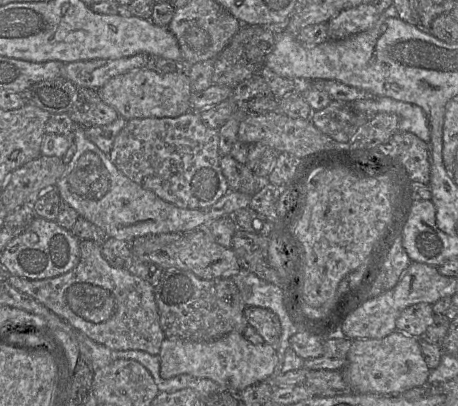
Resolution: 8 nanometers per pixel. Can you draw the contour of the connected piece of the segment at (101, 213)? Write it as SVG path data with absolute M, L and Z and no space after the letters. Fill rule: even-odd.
M75 126L72 142L76 152L55 187L63 202L103 229L107 237L133 240L145 235L188 232L203 228L211 221L207 212L177 207L129 179L87 138L84 127Z

